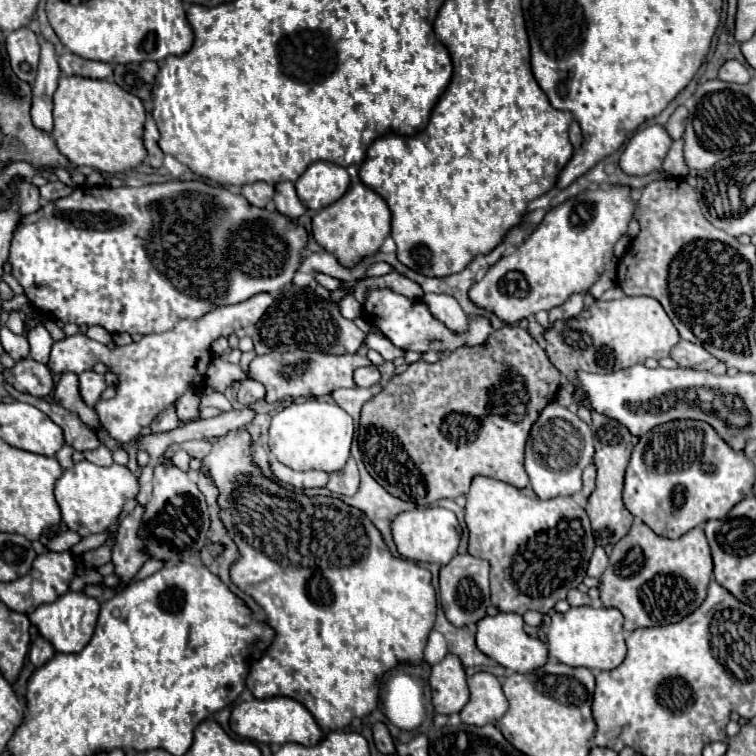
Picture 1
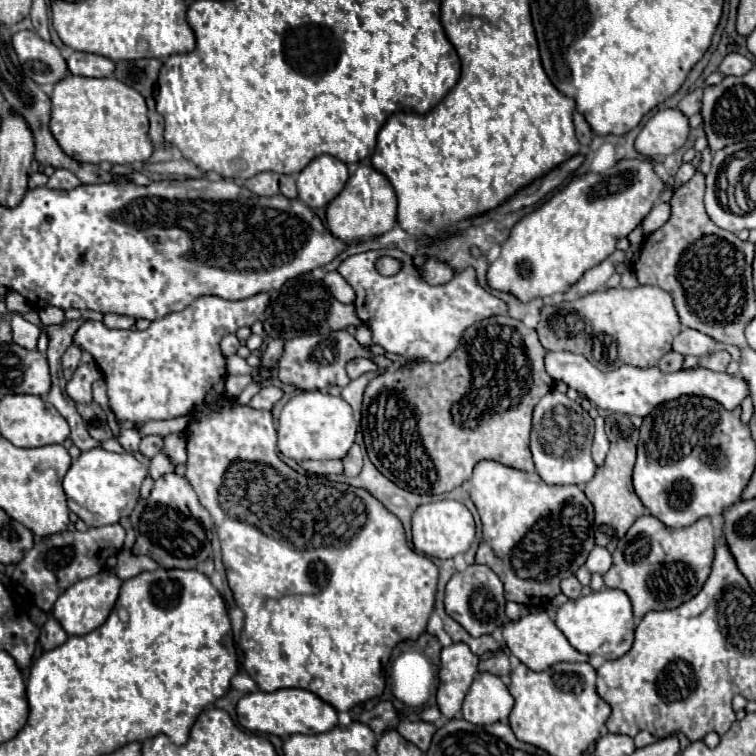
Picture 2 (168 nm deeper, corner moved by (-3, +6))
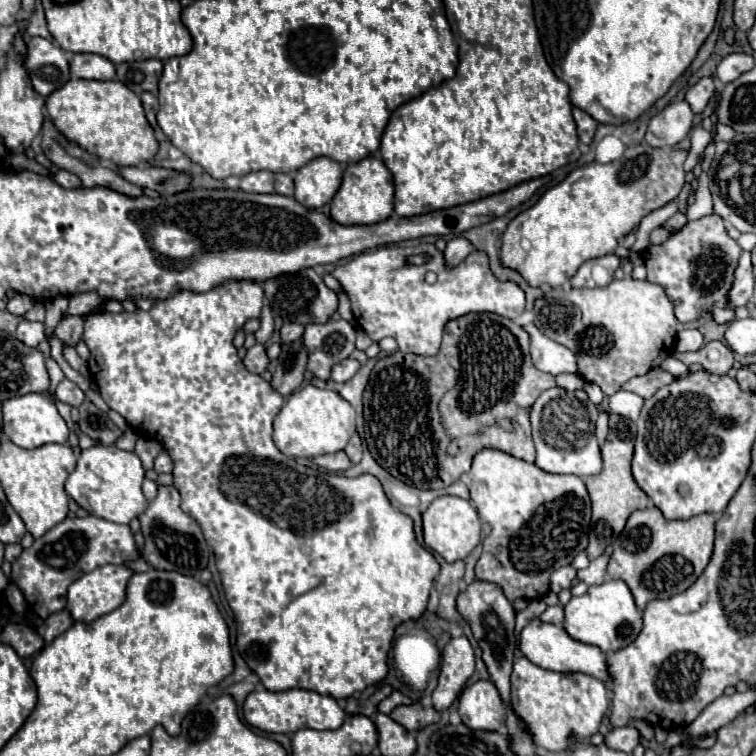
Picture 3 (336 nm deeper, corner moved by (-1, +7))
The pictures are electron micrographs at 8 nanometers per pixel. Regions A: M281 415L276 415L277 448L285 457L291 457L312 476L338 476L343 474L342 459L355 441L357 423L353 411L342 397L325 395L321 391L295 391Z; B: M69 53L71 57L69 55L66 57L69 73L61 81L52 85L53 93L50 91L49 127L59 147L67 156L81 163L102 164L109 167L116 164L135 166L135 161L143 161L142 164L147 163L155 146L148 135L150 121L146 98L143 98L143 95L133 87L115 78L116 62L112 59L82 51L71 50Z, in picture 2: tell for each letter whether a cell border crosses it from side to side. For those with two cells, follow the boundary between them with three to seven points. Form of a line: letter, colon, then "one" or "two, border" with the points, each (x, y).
A: two, border (341, 460), (338, 458), (306, 459), (298, 462)
B: two, border (69, 73), (92, 77), (113, 76)

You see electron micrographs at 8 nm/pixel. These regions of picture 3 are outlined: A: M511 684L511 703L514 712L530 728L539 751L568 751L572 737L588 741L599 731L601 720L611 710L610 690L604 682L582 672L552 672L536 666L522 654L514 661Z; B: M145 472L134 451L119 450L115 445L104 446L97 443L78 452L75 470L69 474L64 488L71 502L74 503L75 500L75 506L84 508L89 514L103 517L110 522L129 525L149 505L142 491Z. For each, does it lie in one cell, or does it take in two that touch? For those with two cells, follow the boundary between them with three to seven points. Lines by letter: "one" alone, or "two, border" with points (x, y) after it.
A: one
B: one

